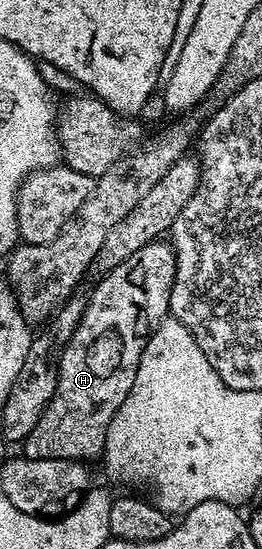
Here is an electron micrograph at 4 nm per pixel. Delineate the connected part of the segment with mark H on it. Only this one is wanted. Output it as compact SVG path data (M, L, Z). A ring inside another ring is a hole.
M158 240L147 244L143 248L139 248L139 252L135 252L131 256L127 256L127 260L123 260L123 264L119 264L114 270L108 271L104 275L105 278L93 290L93 295L88 295L85 311L79 320L79 324L75 328L75 332L71 336L71 340L66 344L65 350L61 353L61 363L57 366L57 387L55 388L55 396L47 404L47 408L43 412L43 416L39 416L39 424L35 424L35 428L30 432L29 437L23 443L24 453L34 458L76 458L78 460L90 460L89 458L100 459L105 453L105 441L107 440L107 428L111 424L111 420L115 416L115 412L119 412L119 404L123 404L123 400L127 400L127 392L131 392L131 384L135 384L135 372L139 368L139 360L143 348L147 344L147 340L156 330L157 325L162 322L169 314L169 301L171 300L171 288L175 280L175 268L177 267L177 256L172 245L166 244L164 241Z

